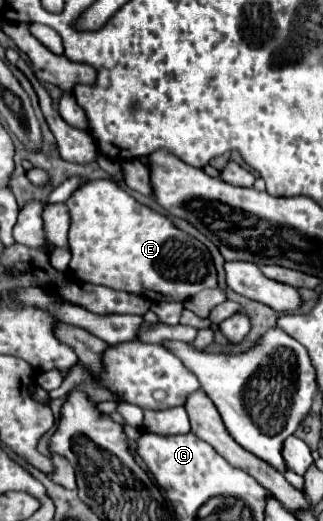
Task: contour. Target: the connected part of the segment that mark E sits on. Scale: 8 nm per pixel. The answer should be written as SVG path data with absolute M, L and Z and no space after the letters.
M87 181L67 199L67 207L71 213L69 247L73 259L69 269L73 277L137 295L155 291L167 301L187 301L203 287L217 285L209 249L177 229L165 215L137 203L115 181Z

